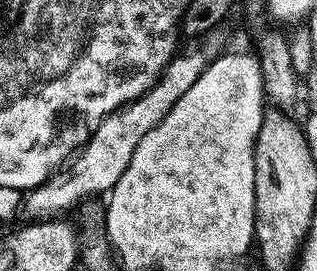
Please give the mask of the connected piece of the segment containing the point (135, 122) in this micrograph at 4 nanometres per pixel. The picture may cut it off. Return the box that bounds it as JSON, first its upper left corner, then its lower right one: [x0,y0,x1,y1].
[27,54,202,218]

